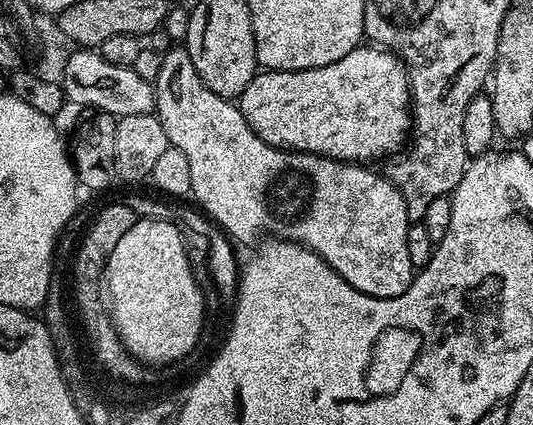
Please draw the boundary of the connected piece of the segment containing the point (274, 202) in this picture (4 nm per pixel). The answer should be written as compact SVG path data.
M170 47L174 48L161 53L160 74L156 74L152 82L154 112L160 126L164 126L169 147L180 150L184 158L188 158L193 199L198 199L199 206L218 223L215 225L231 241L243 240L253 245L261 232L267 232L265 235L270 238L304 244L324 258L324 262L328 262L344 282L376 298L396 298L412 287L416 275L416 269L408 258L408 230L412 221L408 218L408 210L404 210L400 190L396 190L391 180L387 180L381 171L373 172L370 169L373 167L358 162L273 148L257 136L252 126L248 126L241 107L234 100L212 94L212 90L204 86L185 47Z

